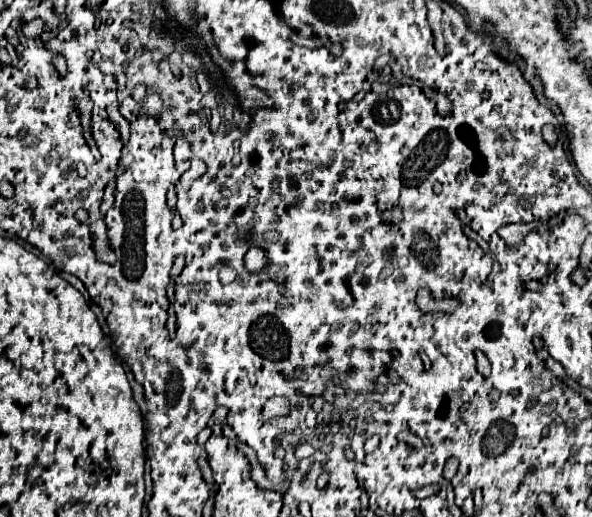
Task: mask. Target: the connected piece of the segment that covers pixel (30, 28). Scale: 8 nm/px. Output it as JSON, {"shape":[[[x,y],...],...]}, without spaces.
{"shape":[[[39,18],[33,19],[28,23],[22,23],[20,27],[27,39],[40,38],[44,42],[47,42],[52,37],[51,32],[44,30],[44,22]]]}

